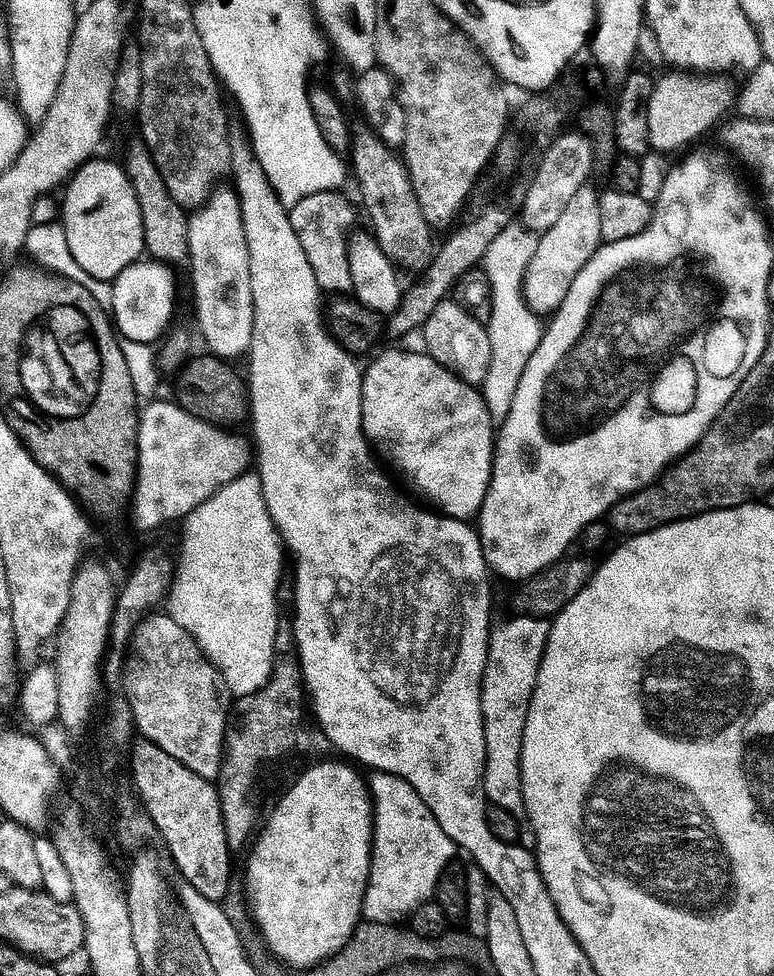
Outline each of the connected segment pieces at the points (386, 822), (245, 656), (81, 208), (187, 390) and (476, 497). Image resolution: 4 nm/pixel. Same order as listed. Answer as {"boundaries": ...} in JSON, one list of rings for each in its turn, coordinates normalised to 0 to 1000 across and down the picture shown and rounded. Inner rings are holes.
{"boundaries":[[[[497,791],[484,792],[478,799],[478,815],[481,818],[481,835],[483,847],[481,849],[481,890],[475,901],[475,911],[470,921],[469,942],[478,946],[496,946],[516,948],[526,944],[540,928],[554,925],[562,919],[566,900],[574,890],[590,880],[592,870],[581,859],[576,859],[576,850],[566,846],[561,834],[545,822],[535,805],[522,803],[517,807],[501,807],[504,796]]],[[[317,486],[309,488],[301,496],[295,496],[287,503],[276,505],[261,518],[256,518],[252,525],[245,526],[236,534],[235,540],[238,540],[238,554],[233,557],[227,593],[220,608],[220,620],[222,619],[220,629],[230,637],[230,641],[240,644],[256,658],[258,665],[269,671],[269,675],[283,686],[286,695],[295,700],[296,710],[301,714],[309,715],[328,711],[329,708],[339,707],[344,703],[345,697],[350,695],[353,676],[357,673],[355,652],[359,650],[360,639],[364,636],[364,630],[362,630],[362,616],[364,616],[362,593],[370,586],[370,583],[367,583],[370,563],[362,552],[362,546],[358,545],[354,535],[346,526],[341,500],[336,497],[335,487]]],[[[119,162],[99,173],[85,189],[88,198],[83,201],[83,224],[80,231],[89,249],[92,264],[106,275],[114,285],[140,288],[151,287],[169,270],[177,269],[187,259],[186,233],[178,203],[164,176],[154,167],[143,168],[140,164]]],[[[265,363],[244,368],[231,378],[233,390],[227,393],[227,406],[234,418],[253,427],[266,430],[270,434],[296,436],[305,434],[310,429],[319,427],[323,422],[323,398],[317,386],[310,385],[298,377],[301,375],[293,368],[286,368],[275,363]]],[[[501,359],[494,362],[470,381],[469,389],[469,439],[470,445],[479,454],[486,453],[499,457],[508,473],[530,490],[534,498],[559,516],[572,529],[584,533],[606,534],[611,532],[625,516],[630,505],[632,494],[636,490],[636,474],[640,471],[641,431],[628,416],[624,403],[614,395],[602,392],[579,377],[571,375],[563,368],[550,361],[525,361],[522,359]]]]}

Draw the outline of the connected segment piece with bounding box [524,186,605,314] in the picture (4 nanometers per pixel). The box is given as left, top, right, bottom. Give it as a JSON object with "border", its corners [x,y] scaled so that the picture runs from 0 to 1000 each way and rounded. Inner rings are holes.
{"border":[[[756,191],[742,199],[736,211],[731,211],[731,219],[721,223],[721,227],[696,243],[693,259],[680,277],[677,286],[677,308],[693,322],[716,322],[726,314],[742,285],[767,264],[782,249],[778,240],[778,223],[775,222],[776,198],[769,197],[765,191]]]}

